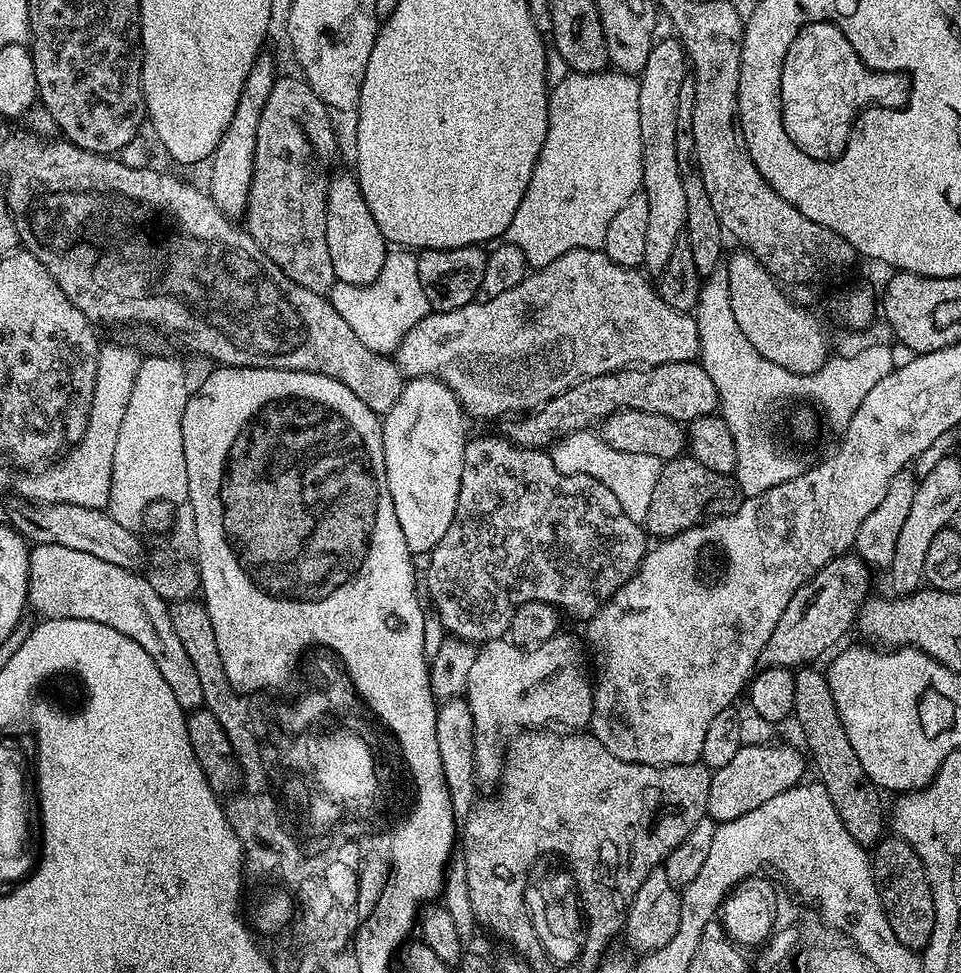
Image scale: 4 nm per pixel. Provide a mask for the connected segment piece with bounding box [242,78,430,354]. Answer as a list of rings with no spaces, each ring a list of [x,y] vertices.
[[[277,79],[270,90],[270,98],[266,98],[266,106],[262,106],[262,118],[258,118],[248,207],[242,217],[243,223],[248,223],[246,236],[260,247],[259,255],[269,265],[272,263],[274,267],[281,268],[291,283],[310,292],[330,293],[334,310],[342,314],[343,321],[350,326],[350,330],[354,330],[356,340],[362,342],[362,346],[381,354],[392,354],[402,338],[406,338],[406,334],[414,330],[414,326],[418,326],[418,322],[422,322],[422,318],[430,311],[422,282],[418,278],[418,262],[411,251],[392,250],[374,282],[362,286],[337,282],[334,268],[330,266],[330,250],[326,250],[326,202],[330,179],[328,167],[332,164],[332,151],[335,148],[332,128],[316,117],[311,98],[294,81]]]

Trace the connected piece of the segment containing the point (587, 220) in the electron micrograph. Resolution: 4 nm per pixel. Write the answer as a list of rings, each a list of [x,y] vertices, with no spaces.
[[[605,70],[591,72],[590,74],[572,72],[556,89],[554,87],[551,89],[548,97],[548,129],[546,130],[544,145],[540,151],[540,156],[536,159],[530,182],[526,186],[526,194],[522,198],[510,226],[504,231],[503,235],[503,239],[507,243],[513,244],[519,250],[522,250],[527,263],[533,269],[546,267],[550,262],[554,262],[554,258],[562,258],[562,254],[566,254],[570,250],[578,250],[579,248],[599,249],[606,238],[606,226],[610,226],[610,218],[614,218],[614,214],[618,214],[618,210],[622,210],[622,206],[626,206],[626,202],[630,202],[630,198],[641,191],[644,183],[644,170],[642,167],[642,149],[640,147],[640,119],[636,113],[639,105],[640,86],[637,77],[619,70]]]

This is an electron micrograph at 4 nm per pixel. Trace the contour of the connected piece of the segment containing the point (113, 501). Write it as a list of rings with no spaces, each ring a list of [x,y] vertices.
[[[145,355],[138,366],[138,378],[134,378],[134,390],[130,390],[130,406],[126,406],[126,414],[122,417],[122,426],[118,426],[118,443],[114,446],[114,470],[110,478],[110,498],[108,499],[107,512],[121,526],[136,530],[141,527],[143,511],[150,502],[159,499],[168,499],[177,506],[183,505],[188,499],[188,479],[186,478],[186,454],[182,446],[182,414],[186,410],[186,402],[190,395],[188,388],[188,376],[184,373],[184,364],[180,360],[175,360],[172,356],[147,356]]]

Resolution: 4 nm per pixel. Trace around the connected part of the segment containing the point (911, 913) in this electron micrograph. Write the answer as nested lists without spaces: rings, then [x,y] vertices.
[[[895,834],[885,835],[871,849],[872,873],[876,889],[882,902],[882,910],[886,914],[888,928],[894,930],[898,942],[904,948],[923,950],[927,948],[934,934],[934,898],[928,875],[924,869],[922,858],[910,846],[910,842]]]

